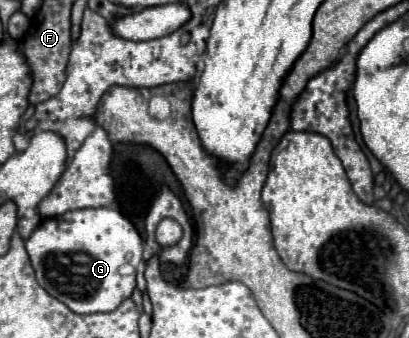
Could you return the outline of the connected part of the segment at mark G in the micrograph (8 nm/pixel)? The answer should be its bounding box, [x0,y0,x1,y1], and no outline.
[25,208,143,314]

